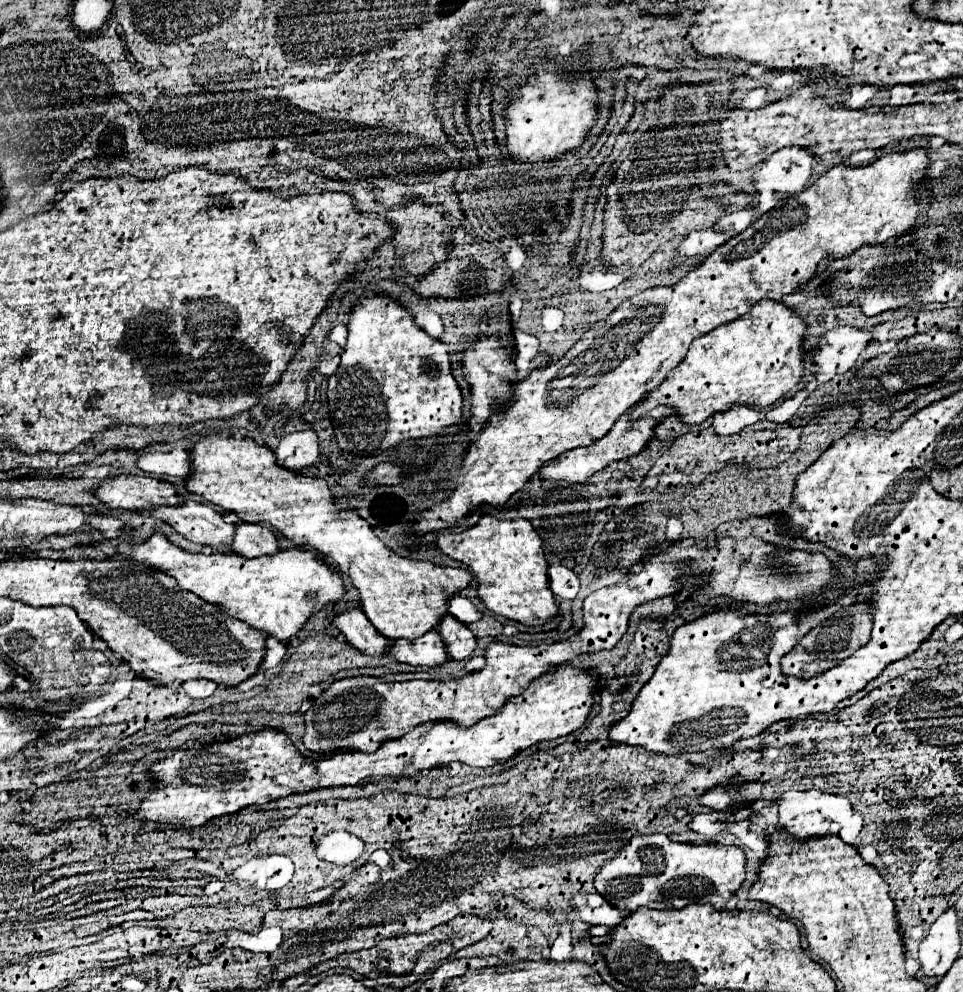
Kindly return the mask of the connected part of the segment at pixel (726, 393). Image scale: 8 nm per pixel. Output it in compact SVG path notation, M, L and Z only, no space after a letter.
M773 300L753 304L751 312L695 338L681 364L633 408L635 418L641 418L657 406L669 406L681 422L701 424L715 412L727 410L729 404L753 408L775 404L793 390L805 374L801 350L805 330L805 322L785 304Z

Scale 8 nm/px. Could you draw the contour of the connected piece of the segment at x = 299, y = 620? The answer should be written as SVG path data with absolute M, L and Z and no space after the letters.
M157 532L139 546L121 544L119 554L163 570L173 576L183 590L197 594L205 602L221 606L229 616L255 630L269 632L269 636L275 636L281 642L287 642L315 612L323 610L327 604L339 602L345 594L339 572L325 564L313 550L293 548L253 560L245 560L233 552L213 552L209 556L189 554Z

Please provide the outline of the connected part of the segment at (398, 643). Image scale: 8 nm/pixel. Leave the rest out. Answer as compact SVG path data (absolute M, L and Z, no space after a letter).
M437 630L427 632L417 640L395 640L391 654L399 662L405 662L411 666L429 666L429 668L443 666L449 660L447 648Z

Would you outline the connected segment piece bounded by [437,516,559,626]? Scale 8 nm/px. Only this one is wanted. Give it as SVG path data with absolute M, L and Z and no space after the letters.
M481 516L477 526L461 534L443 534L443 538L437 538L437 544L447 556L471 570L479 584L477 594L491 612L525 626L539 626L557 616L559 608L547 580L543 542L529 520L497 520L495 516Z

